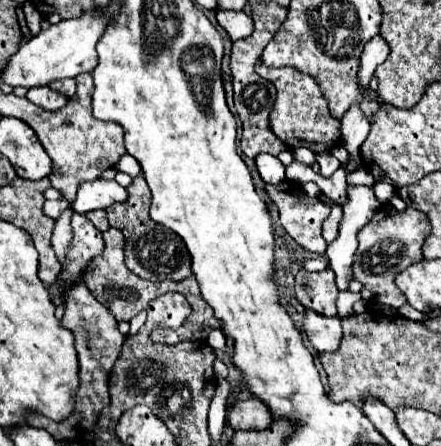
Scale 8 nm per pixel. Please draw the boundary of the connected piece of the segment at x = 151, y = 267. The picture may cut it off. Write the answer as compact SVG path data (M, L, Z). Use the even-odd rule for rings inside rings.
M136 177L128 185L128 201L126 203L116 203L106 209L108 221L112 227L120 229L126 239L126 267L138 275L140 279L148 281L182 281L188 275L192 275L190 269L190 255L188 249L184 247L184 241L168 227L158 225L150 219L148 215L150 209L150 189L144 177Z

